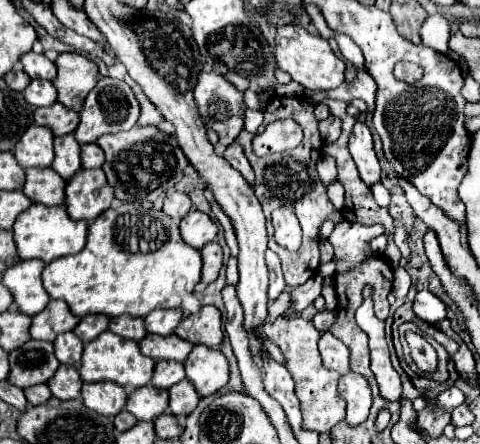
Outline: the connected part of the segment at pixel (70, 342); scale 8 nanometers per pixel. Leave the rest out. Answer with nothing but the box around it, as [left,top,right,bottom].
[54,332,84,368]

